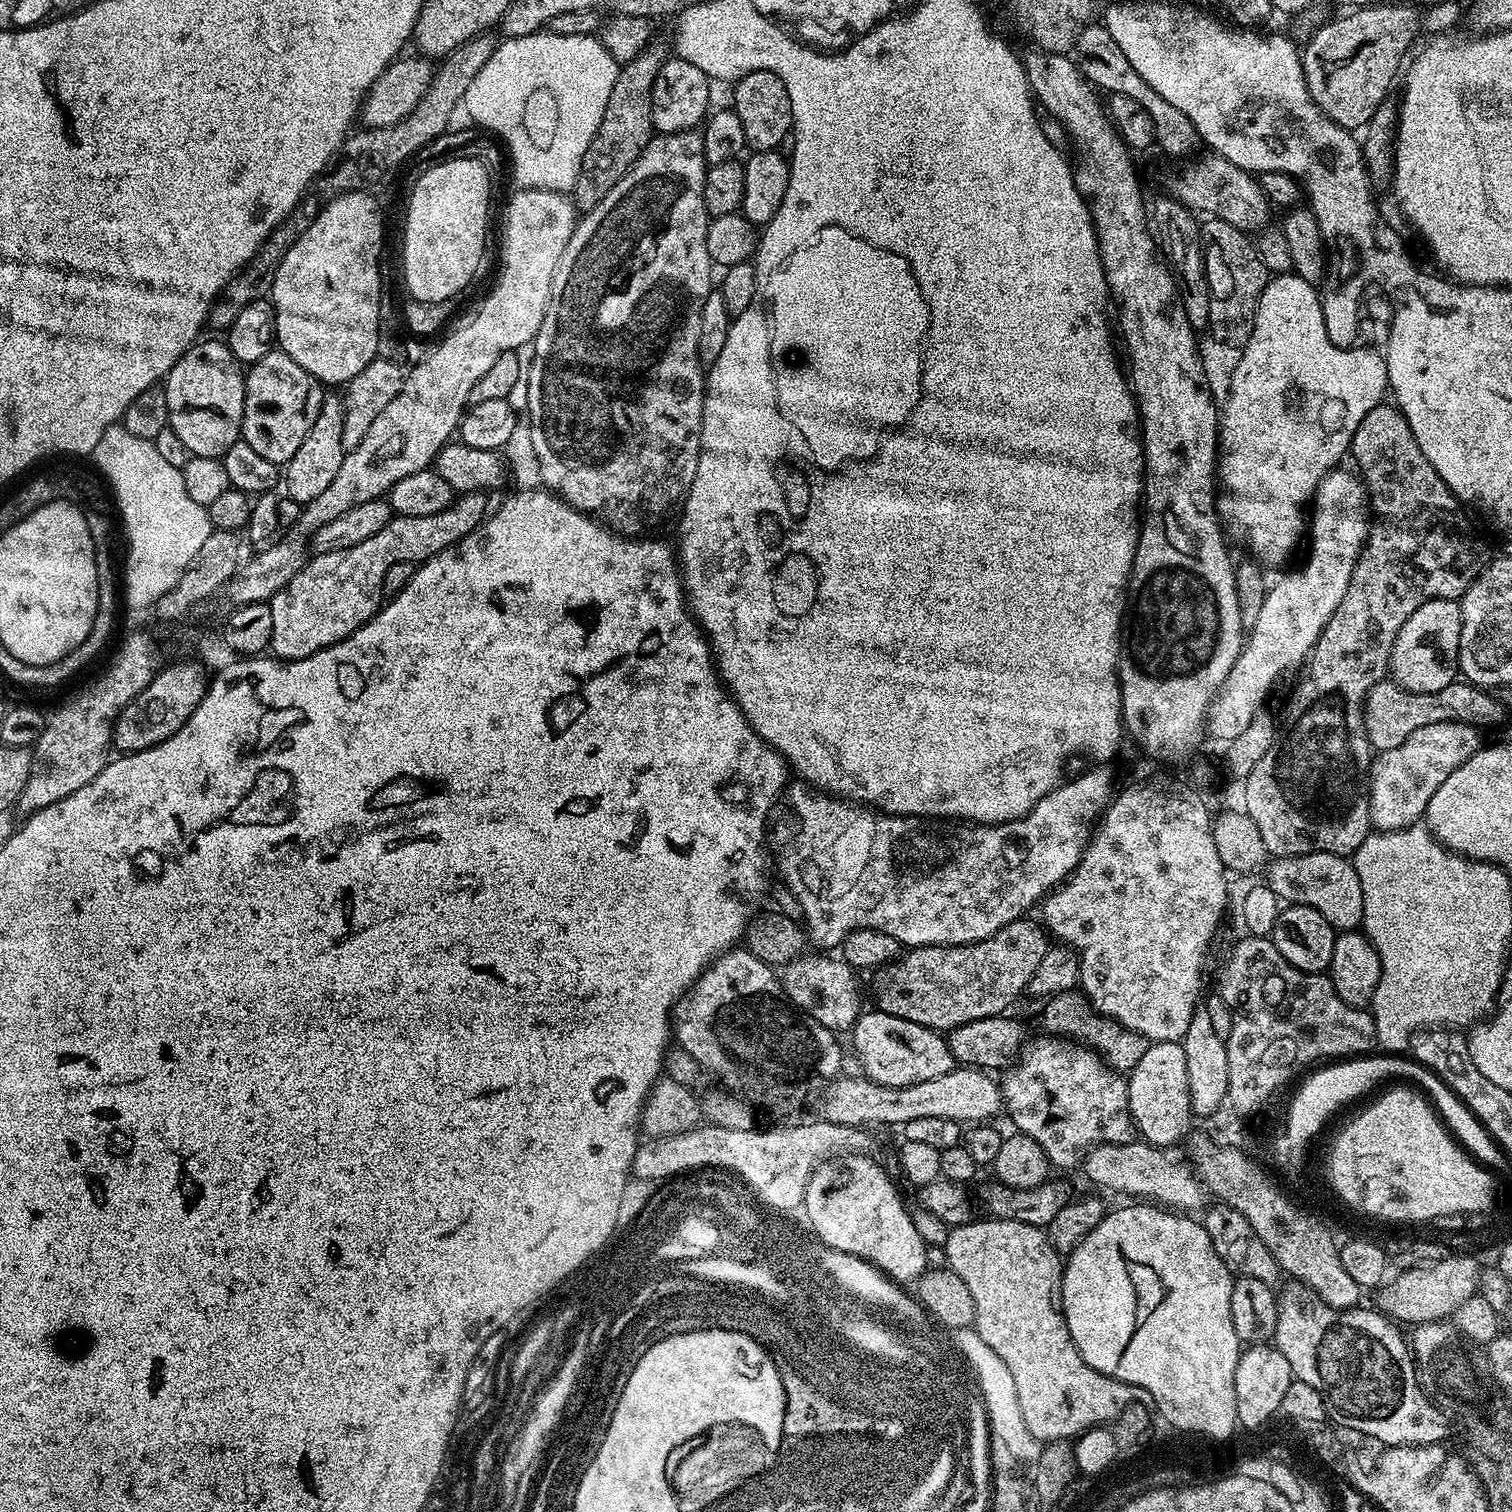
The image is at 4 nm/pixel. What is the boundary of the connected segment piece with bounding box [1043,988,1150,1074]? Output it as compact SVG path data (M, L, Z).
M1076 988L1062 990L1054 993L1043 1006L1045 1033L1075 1040L1077 1044L1092 1049L1108 1067L1121 1074L1132 1072L1134 1066L1142 1062L1142 1054L1146 1054L1150 1043L1148 1039L1098 1012L1083 991Z

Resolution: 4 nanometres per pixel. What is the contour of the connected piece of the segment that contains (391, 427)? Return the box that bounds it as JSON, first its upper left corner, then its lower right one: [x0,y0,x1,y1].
[226,188,578,605]

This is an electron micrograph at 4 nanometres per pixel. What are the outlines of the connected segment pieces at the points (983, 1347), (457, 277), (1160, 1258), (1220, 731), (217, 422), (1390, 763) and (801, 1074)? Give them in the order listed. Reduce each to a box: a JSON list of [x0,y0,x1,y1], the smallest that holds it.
[[964,1334,1028,1474],[402,154,492,302],[1060,1202,1242,1436],[1206,470,1374,742],[163,340,246,459],[1366,720,1482,832],[672,946,842,1108]]

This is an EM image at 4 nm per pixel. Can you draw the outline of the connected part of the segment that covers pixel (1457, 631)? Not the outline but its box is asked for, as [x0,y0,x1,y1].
[1390,600,1462,692]

